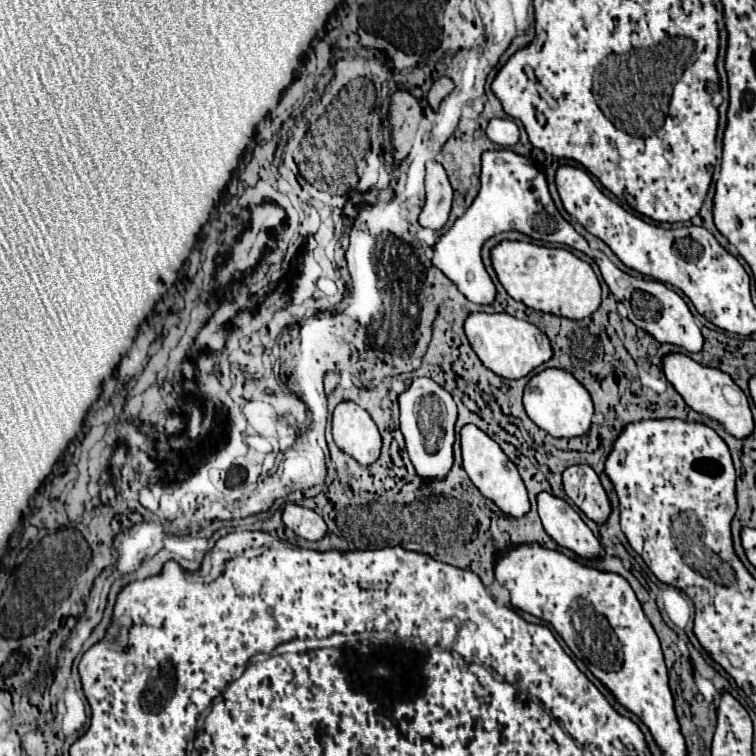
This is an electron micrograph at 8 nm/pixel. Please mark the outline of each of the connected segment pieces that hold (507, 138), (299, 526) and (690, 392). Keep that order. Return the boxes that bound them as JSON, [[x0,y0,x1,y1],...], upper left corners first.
[[487,118,519,148],[283,504,327,542],[663,354,755,440]]

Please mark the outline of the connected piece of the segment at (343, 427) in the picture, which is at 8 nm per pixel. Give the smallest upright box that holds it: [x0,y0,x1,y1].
[333,402,381,466]

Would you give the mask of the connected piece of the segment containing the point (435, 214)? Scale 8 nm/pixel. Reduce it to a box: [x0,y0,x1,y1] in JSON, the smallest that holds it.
[419,162,453,230]

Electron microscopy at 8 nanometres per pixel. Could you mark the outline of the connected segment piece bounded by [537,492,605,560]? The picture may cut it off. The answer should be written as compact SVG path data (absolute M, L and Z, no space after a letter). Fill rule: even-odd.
M541 492L537 496L539 516L545 532L561 546L571 550L583 560L595 560L603 556L603 546L595 534L585 526L581 516L561 498Z

